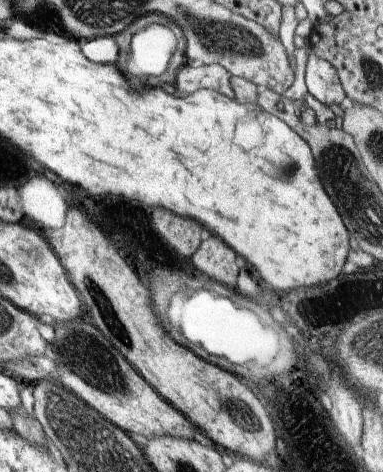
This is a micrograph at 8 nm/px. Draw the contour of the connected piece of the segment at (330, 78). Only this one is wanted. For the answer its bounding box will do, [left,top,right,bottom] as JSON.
[305,49,346,105]

